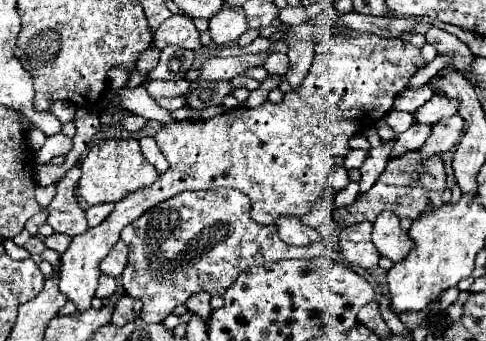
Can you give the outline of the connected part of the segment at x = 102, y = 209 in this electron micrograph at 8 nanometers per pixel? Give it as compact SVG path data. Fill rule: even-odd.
M96 204L92 208L86 210L86 220L88 220L88 226L96 226L100 224L102 220L106 220L106 216L114 210L114 204Z

